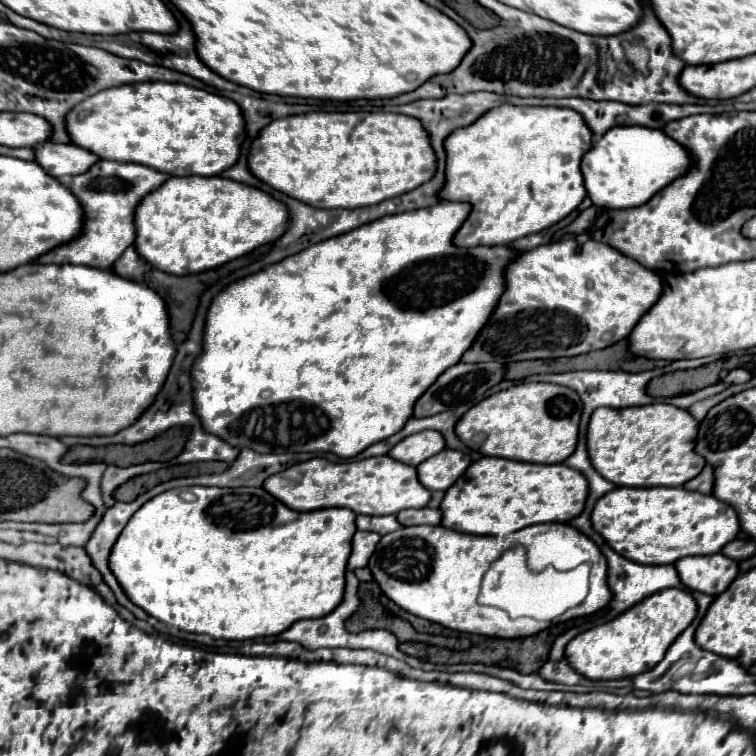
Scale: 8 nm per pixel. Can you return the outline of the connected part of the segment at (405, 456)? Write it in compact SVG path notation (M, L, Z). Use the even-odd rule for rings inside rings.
M419 431L417 435L409 435L403 441L399 441L389 451L389 457L393 457L395 461L401 461L405 465L417 467L419 463L437 455L443 449L445 449L445 441L439 431Z

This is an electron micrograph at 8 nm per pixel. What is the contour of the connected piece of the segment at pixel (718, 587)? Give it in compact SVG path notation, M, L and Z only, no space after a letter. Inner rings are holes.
M723 553L679 559L675 567L687 589L697 589L713 597L721 595L739 573L737 563L727 559Z

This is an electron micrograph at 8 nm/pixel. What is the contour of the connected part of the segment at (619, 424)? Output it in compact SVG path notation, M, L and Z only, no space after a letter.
M669 403L622 409L600 407L593 411L587 425L587 451L595 471L615 485L681 487L705 467L705 459L693 451L695 437L697 421L685 409Z

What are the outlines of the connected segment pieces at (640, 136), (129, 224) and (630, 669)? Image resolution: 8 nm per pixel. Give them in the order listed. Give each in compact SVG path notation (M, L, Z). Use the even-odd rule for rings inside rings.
M611 127L585 155L581 161L581 173L585 179L587 195L593 205L609 209L627 209L647 203L657 191L667 187L671 181L687 173L691 163L687 151L661 129L649 127Z
M97 161L85 173L79 173L69 179L67 187L79 199L83 207L83 227L81 235L75 239L47 251L37 261L39 263L73 263L73 265L87 265L97 269L109 269L123 251L135 239L133 227L133 209L147 193L155 191L163 181L167 181L167 173L159 173L151 167L137 165L137 163L119 163L119 161Z
M663 589L627 609L613 621L577 635L565 647L565 659L579 675L593 681L635 677L643 671L649 671L659 663L659 659L663 659L671 643L689 627L695 615L697 603L689 591Z

